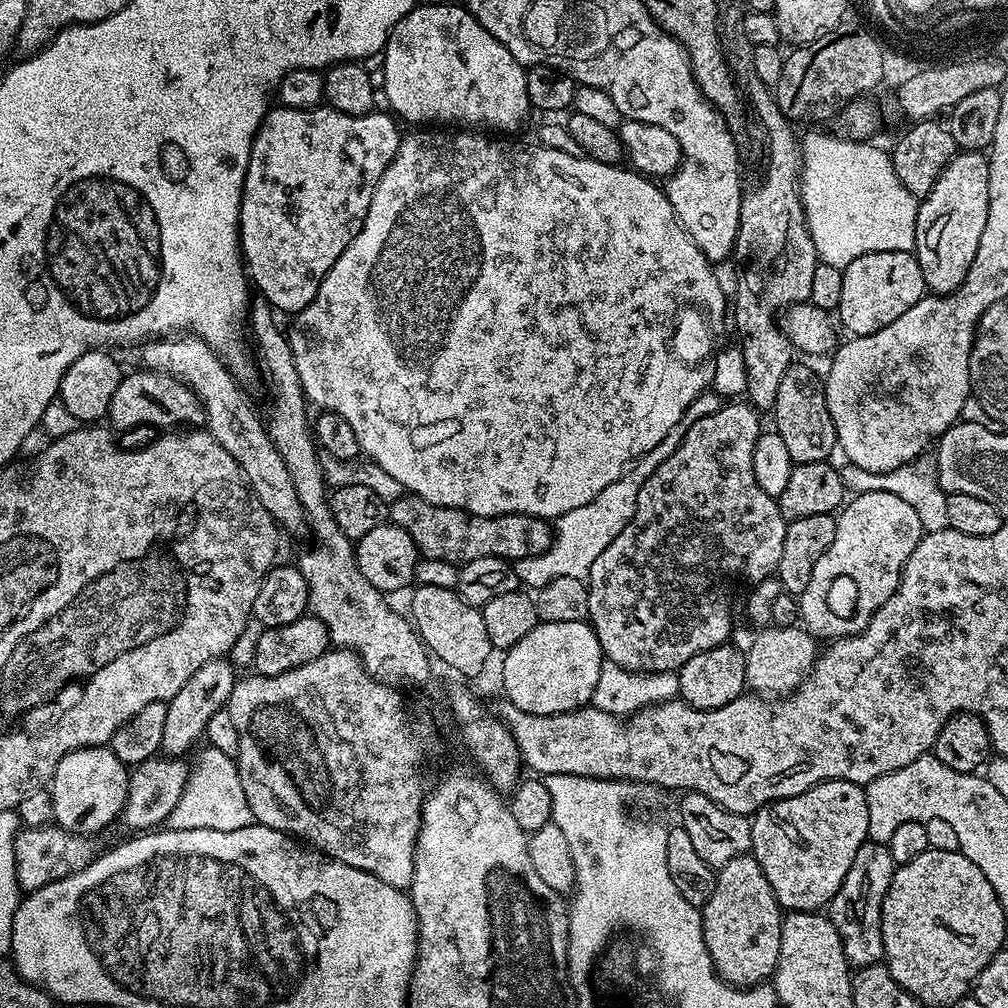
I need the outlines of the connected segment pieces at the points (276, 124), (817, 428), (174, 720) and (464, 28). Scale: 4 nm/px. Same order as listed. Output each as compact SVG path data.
M276 106L264 115L252 143L242 186L240 251L255 291L257 288L277 313L295 314L310 306L330 266L338 262L346 246L362 230L370 198L374 198L374 190L402 139L401 125L384 112L373 110L365 116L352 117L329 106Z
M793 363L786 374L782 374L782 382L778 382L775 416L774 430L782 442L786 442L786 450L790 450L793 465L828 462L833 459L832 451L835 453L838 448L834 418L830 418L830 410L826 406L821 377L816 377L806 365Z
M228 658L205 662L201 668L194 670L194 674L190 674L190 678L186 678L186 683L182 686L182 690L178 690L178 694L174 694L174 698L167 701L168 709L166 710L166 723L163 728L160 752L165 756L171 756L173 758L187 757L187 752L190 751L199 740L201 743L210 718L214 718L214 714L218 714L218 710L227 708L228 699L234 690L237 679L237 669L234 667L232 660Z
M423 4L411 8L406 18L393 26L384 43L382 65L386 84L382 96L388 99L387 107L401 121L409 120L412 126L475 126L488 134L516 134L512 132L523 126L530 113L525 65L518 63L514 54L468 13L467 7Z

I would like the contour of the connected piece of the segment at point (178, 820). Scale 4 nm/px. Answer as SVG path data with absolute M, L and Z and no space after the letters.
M203 747L203 750L192 762L187 784L183 788L178 805L169 814L166 824L170 830L219 830L229 833L230 830L244 829L254 822L253 811L246 802L242 789L240 771L235 759L223 754L222 750Z

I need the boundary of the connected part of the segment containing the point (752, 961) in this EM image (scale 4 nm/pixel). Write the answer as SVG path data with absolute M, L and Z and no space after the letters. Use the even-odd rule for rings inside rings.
M745 854L730 858L730 862L722 865L716 872L714 894L705 902L702 915L706 950L710 950L712 965L720 979L737 988L750 988L753 984L765 983L775 973L780 953L782 909L755 856Z

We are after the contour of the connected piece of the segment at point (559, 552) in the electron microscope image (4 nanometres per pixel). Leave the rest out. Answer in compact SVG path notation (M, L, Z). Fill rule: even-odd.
M715 391L701 392L696 397L696 401L688 407L686 414L682 414L678 426L674 426L674 430L670 430L670 434L666 434L666 438L662 438L662 442L658 442L654 450L641 456L622 478L618 478L618 482L610 482L610 486L606 486L606 490L602 490L598 498L586 502L586 506L578 506L578 510L570 510L566 514L555 517L552 545L534 558L515 561L514 571L521 585L535 590L546 586L546 582L563 576L584 580L590 566L594 566L594 558L598 558L598 554L602 554L602 550L606 550L606 546L610 546L610 542L614 542L614 538L618 538L618 534L626 530L630 518L634 518L634 510L638 506L638 490L642 490L646 478L650 478L650 474L654 474L654 470L658 470L658 466L662 466L662 462L670 458L674 450L678 450L686 430L690 430L690 426L694 426L698 418L706 418L706 414L714 414L721 406L721 397L717 396Z

